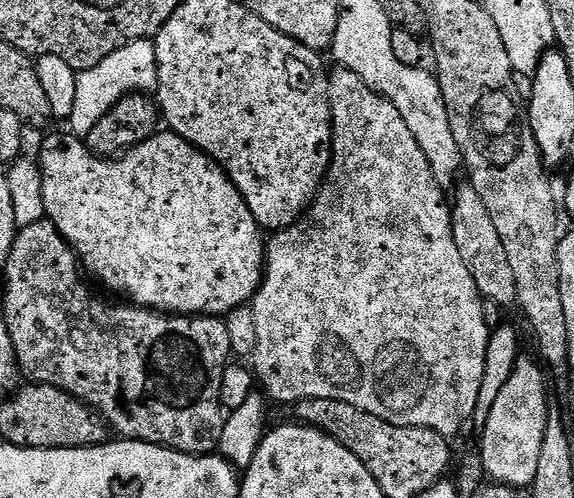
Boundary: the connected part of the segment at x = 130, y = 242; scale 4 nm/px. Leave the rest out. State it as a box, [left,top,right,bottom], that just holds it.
[39,131,267,315]

